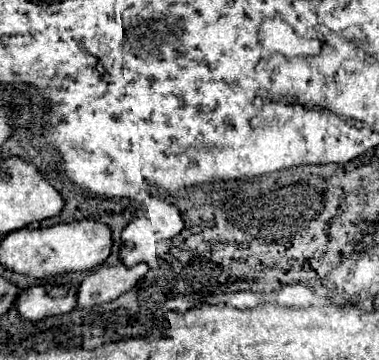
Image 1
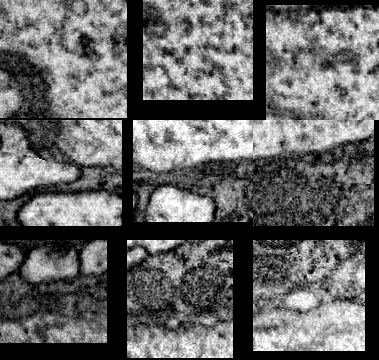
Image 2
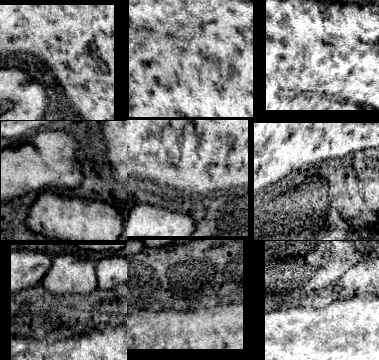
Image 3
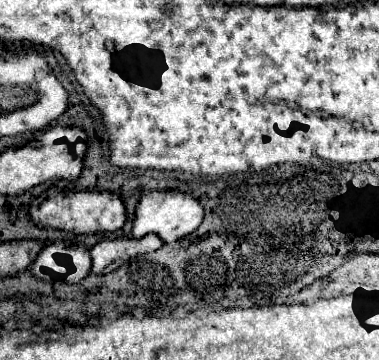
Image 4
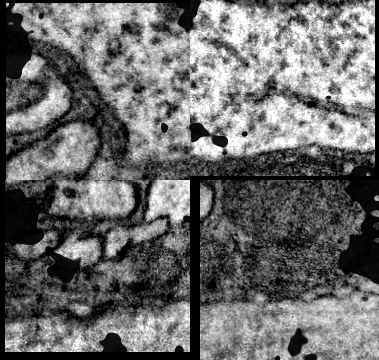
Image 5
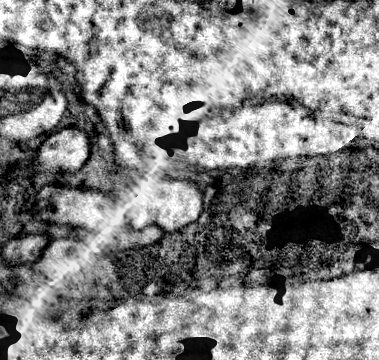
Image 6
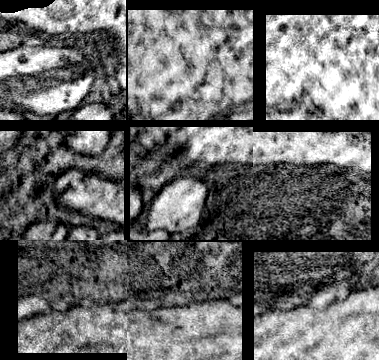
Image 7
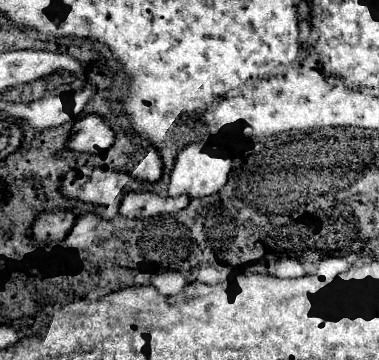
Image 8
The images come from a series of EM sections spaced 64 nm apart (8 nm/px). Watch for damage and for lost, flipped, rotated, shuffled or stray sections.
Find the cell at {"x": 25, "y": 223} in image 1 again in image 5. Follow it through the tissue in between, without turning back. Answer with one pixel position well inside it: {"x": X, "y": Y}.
{"x": 69, "y": 150}

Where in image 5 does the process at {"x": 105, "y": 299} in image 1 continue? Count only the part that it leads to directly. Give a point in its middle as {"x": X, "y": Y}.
{"x": 118, "y": 239}

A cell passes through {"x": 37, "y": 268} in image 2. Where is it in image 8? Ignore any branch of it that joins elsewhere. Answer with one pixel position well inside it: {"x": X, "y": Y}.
{"x": 84, "y": 237}

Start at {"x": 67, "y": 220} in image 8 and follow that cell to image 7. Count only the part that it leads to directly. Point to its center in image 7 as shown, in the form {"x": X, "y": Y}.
{"x": 44, "y": 237}

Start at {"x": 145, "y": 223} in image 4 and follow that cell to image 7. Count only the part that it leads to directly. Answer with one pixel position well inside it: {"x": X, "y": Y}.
{"x": 180, "y": 205}

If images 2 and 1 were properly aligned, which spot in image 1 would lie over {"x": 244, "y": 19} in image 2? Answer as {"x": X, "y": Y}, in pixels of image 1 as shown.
{"x": 251, "y": 23}

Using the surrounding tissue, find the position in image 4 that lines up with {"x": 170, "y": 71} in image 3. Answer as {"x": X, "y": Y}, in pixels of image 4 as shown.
{"x": 169, "y": 78}

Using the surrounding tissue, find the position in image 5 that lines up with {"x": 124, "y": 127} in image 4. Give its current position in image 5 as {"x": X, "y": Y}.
{"x": 127, "y": 128}

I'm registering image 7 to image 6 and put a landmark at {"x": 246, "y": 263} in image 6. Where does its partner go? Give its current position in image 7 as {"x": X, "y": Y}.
{"x": 211, "y": 285}

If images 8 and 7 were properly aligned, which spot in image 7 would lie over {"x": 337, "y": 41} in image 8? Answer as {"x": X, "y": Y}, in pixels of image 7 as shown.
{"x": 336, "y": 65}

